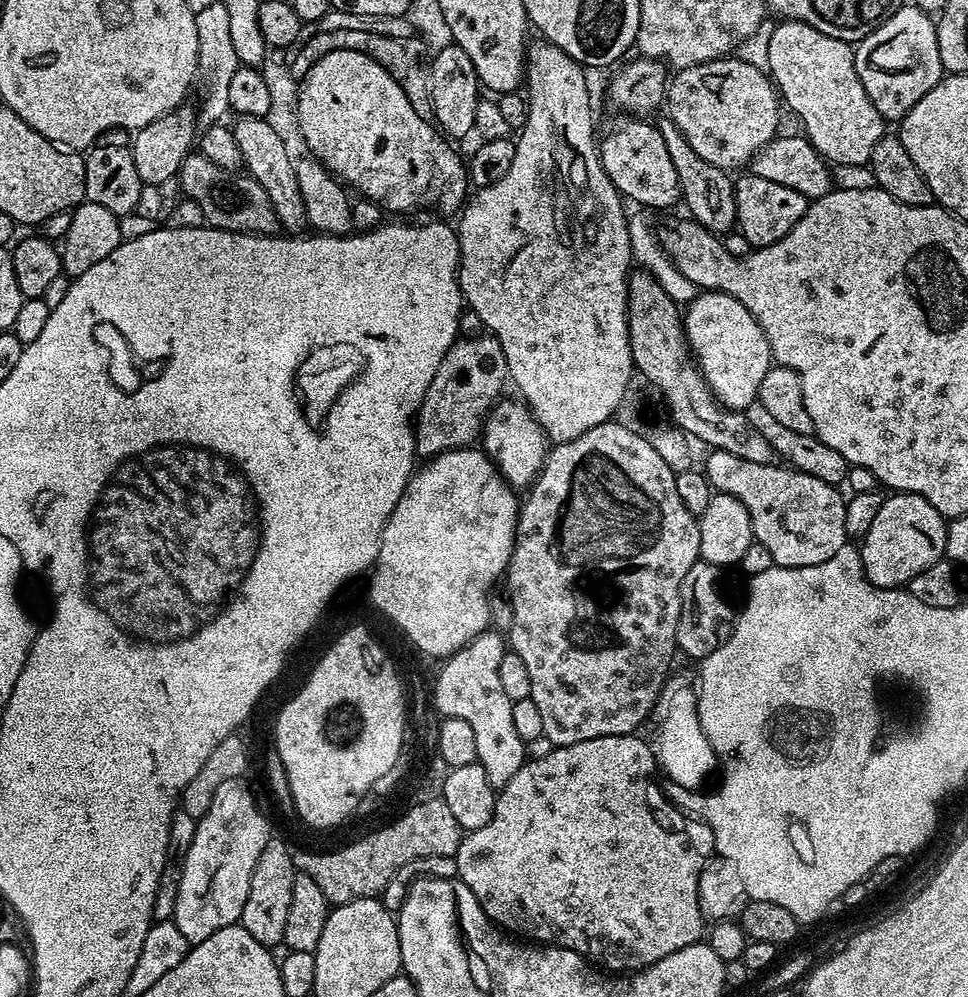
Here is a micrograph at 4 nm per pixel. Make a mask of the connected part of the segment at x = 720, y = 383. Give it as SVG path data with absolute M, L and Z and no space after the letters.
M701 291L687 305L682 319L688 347L717 400L725 408L737 410L747 410L757 403L762 378L766 378L774 361L770 342L766 342L766 334L762 334L754 314L738 298L730 298L730 294Z

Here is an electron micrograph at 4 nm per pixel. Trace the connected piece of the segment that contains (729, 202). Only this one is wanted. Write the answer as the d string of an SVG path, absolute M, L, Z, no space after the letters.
M671 118L659 121L658 127L662 142L666 142L666 151L670 153L670 162L674 162L674 172L678 174L682 204L688 207L687 215L711 232L727 234L733 231L736 228L736 185L733 177L725 169L710 166L706 158L698 158L694 146L686 142L682 130L678 130Z

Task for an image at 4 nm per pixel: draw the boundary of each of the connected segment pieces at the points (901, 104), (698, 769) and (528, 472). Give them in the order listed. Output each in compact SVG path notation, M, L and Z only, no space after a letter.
M912 3L905 8L897 7L886 22L855 45L858 78L870 102L874 102L874 110L878 110L885 122L903 120L945 75L946 69L938 50L936 25L937 21L929 13Z
M673 675L665 680L660 697L650 713L650 724L656 727L656 733L650 736L652 755L656 757L659 771L665 772L671 783L682 786L686 792L699 792L704 783L717 771L716 751L710 746L710 740L700 725L696 698L697 689L684 676Z
M504 398L493 404L482 429L482 451L496 465L505 483L513 489L521 490L524 487L527 489L539 476L550 451L550 441L531 408L519 399L516 400Z

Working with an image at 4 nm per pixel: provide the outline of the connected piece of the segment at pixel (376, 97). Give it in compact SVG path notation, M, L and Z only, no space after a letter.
M336 50L334 53L326 54L324 58L310 66L310 72L306 74L304 80L299 81L299 92L298 119L309 153L349 189L355 190L357 188L361 192L359 193L361 197L371 200L388 212L390 210L412 214L417 210L432 210L433 207L436 207L440 212L453 212L453 214L461 211L462 205L469 195L468 188L470 189L470 179L466 171L465 161L463 159L460 161L459 154L451 148L453 145L431 123L418 118L413 107L407 102L406 94L403 93L398 82L374 58L367 56L366 53L360 53L358 50Z

